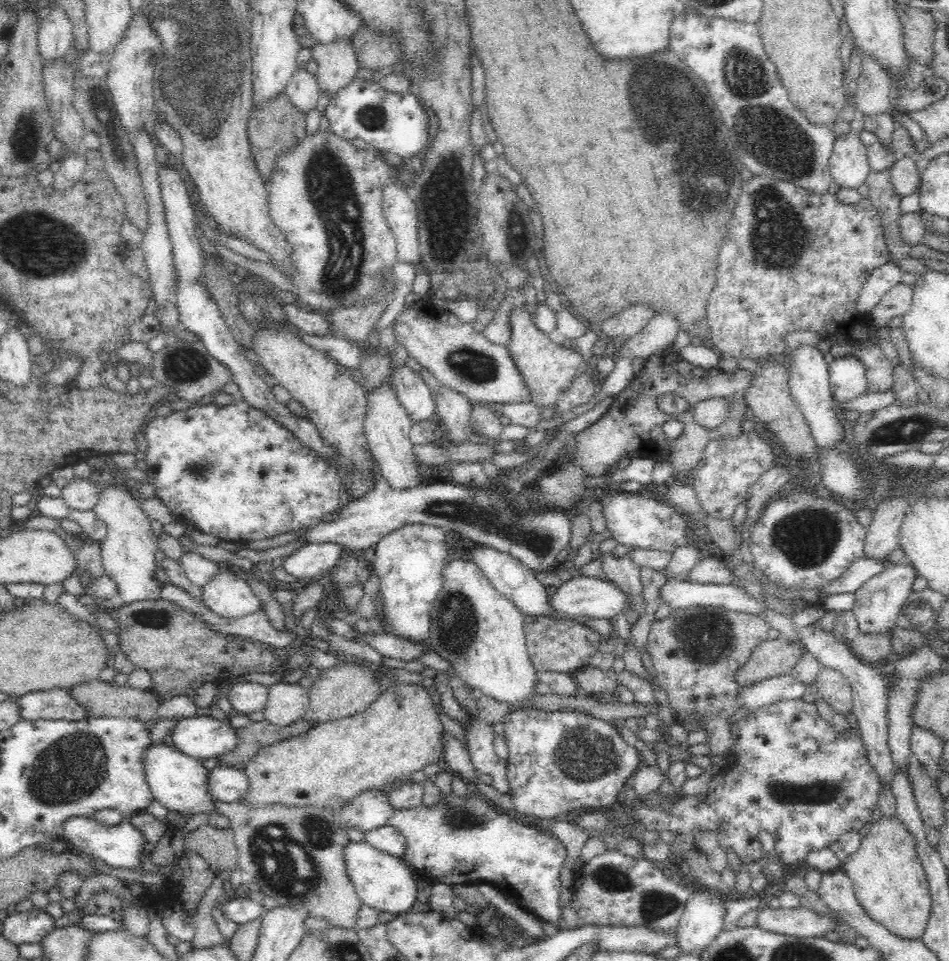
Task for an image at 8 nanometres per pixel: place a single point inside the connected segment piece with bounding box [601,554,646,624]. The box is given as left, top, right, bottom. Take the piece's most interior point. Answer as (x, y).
(625, 574)

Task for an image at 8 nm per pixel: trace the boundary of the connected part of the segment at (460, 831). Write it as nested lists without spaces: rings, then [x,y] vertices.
[[[382,790],[364,791],[356,795],[346,806],[338,812],[337,819],[345,828],[356,828],[367,833],[380,826],[395,826],[407,840],[407,847],[403,860],[407,860],[416,868],[418,875],[433,884],[478,884],[487,883],[500,886],[502,892],[516,896],[516,905],[538,918],[542,924],[548,923],[560,926],[562,919],[561,900],[562,882],[560,869],[566,858],[566,848],[556,836],[539,832],[534,827],[517,820],[508,813],[501,812],[494,802],[484,798],[476,790],[472,790],[470,798],[462,799],[454,793],[441,794],[440,803],[433,808],[427,808],[423,803],[413,809],[394,810],[388,803],[388,794]]]

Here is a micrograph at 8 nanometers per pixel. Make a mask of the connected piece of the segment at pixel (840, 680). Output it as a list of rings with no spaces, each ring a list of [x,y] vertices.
[[[822,666],[817,674],[814,688],[817,689],[817,696],[822,697],[832,709],[852,718],[853,693],[851,685],[839,670]]]

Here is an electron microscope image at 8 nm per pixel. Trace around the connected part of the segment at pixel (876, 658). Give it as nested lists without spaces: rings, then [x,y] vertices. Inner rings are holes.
[[[891,631],[882,634],[862,634],[849,643],[850,650],[858,659],[875,665],[893,657],[890,646]]]

